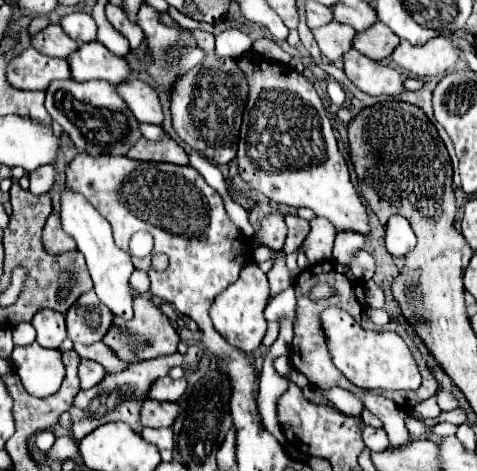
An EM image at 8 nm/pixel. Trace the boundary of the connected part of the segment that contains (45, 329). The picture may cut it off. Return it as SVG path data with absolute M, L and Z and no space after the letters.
M40 309L34 319L32 325L38 333L36 341L42 347L50 347L50 349L58 349L58 345L66 339L66 323L64 323L64 315L62 313L54 313L54 309Z

